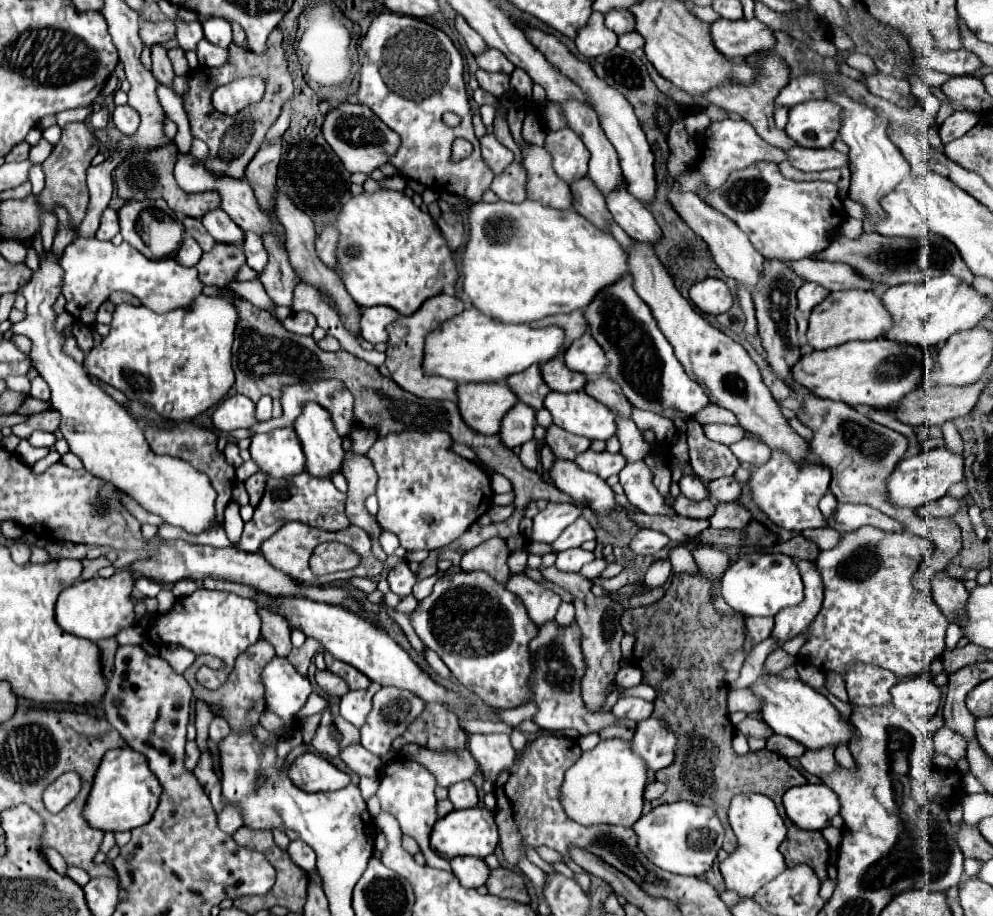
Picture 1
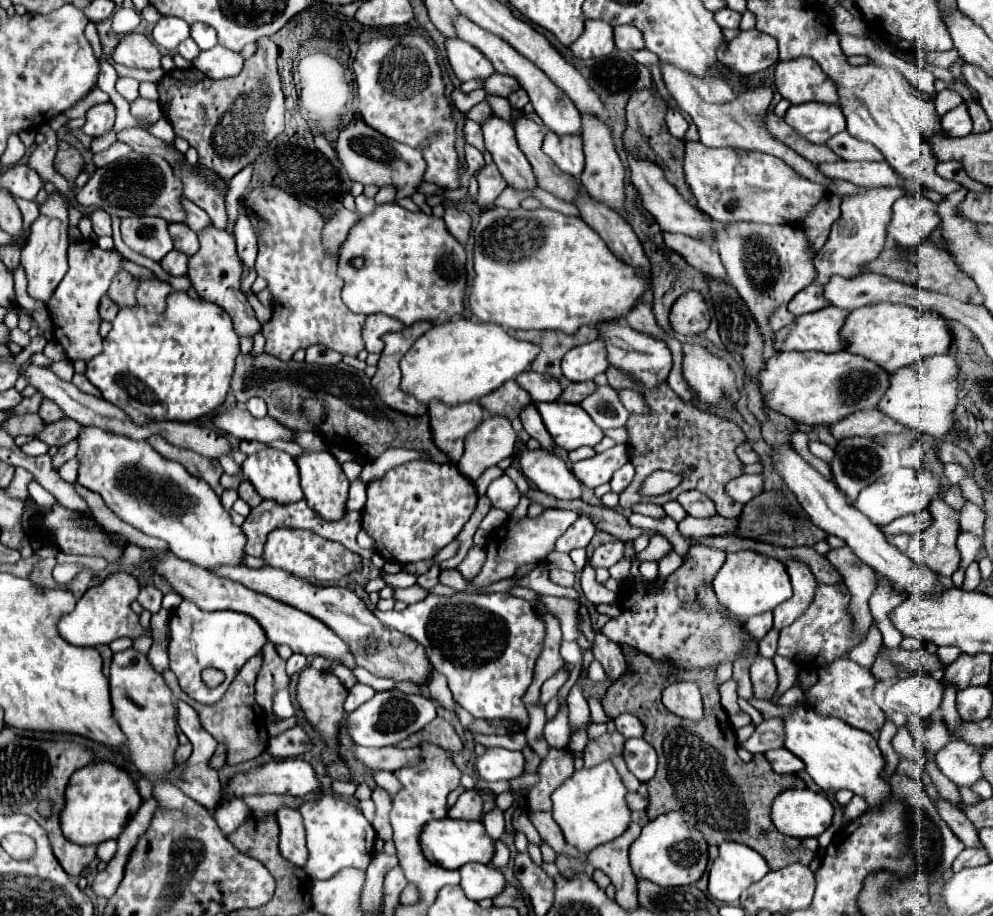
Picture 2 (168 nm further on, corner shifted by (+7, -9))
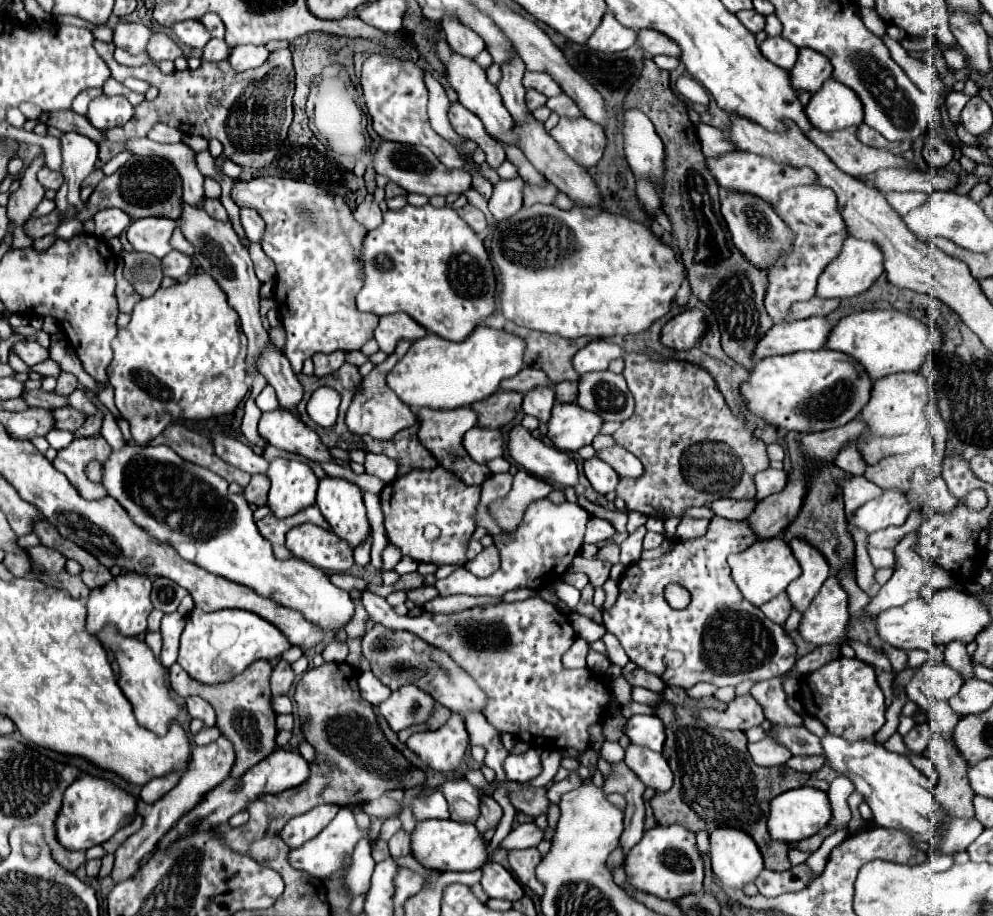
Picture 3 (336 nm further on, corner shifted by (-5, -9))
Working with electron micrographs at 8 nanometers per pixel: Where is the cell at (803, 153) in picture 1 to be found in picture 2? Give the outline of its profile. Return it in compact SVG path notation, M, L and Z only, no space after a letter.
M837 161L823 163L819 171L829 175L831 179L851 181L861 187L903 187L903 179L885 163L869 163L869 161Z

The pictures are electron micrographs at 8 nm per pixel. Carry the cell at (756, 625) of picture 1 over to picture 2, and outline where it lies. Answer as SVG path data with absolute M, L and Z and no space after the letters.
M767 611L763 615L753 615L747 619L745 627L749 629L749 633L753 633L757 639L763 639L767 635L767 631L773 627L773 613Z

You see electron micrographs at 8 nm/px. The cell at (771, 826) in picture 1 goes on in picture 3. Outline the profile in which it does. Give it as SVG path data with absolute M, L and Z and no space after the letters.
M713 829L709 833L711 837L711 869L715 877L729 889L739 889L743 891L747 883L755 883L755 879L761 875L765 869L761 851L753 843L753 839L739 829Z

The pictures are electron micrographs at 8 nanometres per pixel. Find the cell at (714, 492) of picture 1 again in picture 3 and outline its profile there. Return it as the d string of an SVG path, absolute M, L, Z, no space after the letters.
M765 469L755 475L755 487L757 487L757 499L765 499L773 493L783 491L787 485L787 473L777 469Z

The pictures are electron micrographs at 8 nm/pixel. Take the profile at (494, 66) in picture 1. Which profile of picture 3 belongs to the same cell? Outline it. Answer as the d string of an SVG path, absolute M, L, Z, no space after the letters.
M445 19L443 31L445 31L445 39L447 39L449 47L457 55L475 59L485 49L485 43L481 41L481 37L477 37L477 33L473 33L465 25L457 23L455 19Z

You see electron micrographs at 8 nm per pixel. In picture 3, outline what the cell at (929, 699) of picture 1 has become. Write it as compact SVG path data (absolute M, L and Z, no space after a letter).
M929 661L922 665L921 671L923 679L921 683L921 693L931 697L933 701L947 701L953 695L957 695L957 691L963 685L961 675L947 667L945 663L937 663L937 661Z

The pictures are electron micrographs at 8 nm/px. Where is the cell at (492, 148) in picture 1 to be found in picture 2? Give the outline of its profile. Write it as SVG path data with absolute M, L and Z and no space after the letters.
M491 163L491 165L485 165L479 175L477 175L477 181L479 181L479 193L477 193L477 203L485 209L493 209L495 207L495 199L499 197L499 193L507 187L505 179L501 177L499 169Z

